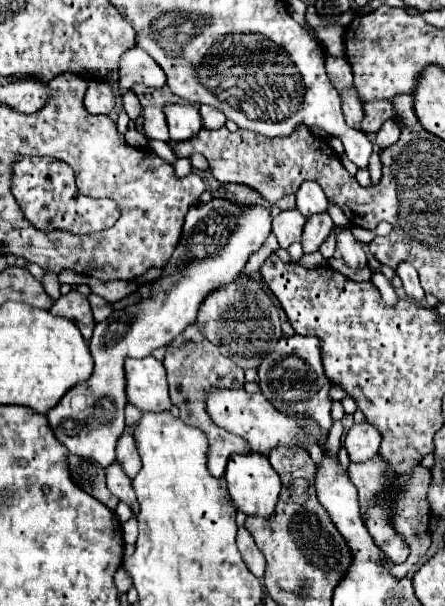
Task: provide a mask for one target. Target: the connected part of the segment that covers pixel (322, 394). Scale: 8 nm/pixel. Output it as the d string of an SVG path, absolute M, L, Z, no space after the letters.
M281 337L275 351L269 353L259 365L259 387L263 395L285 415L309 415L321 427L321 447L325 445L327 431L331 429L331 399L329 399L329 379L321 365L321 341L317 337Z

